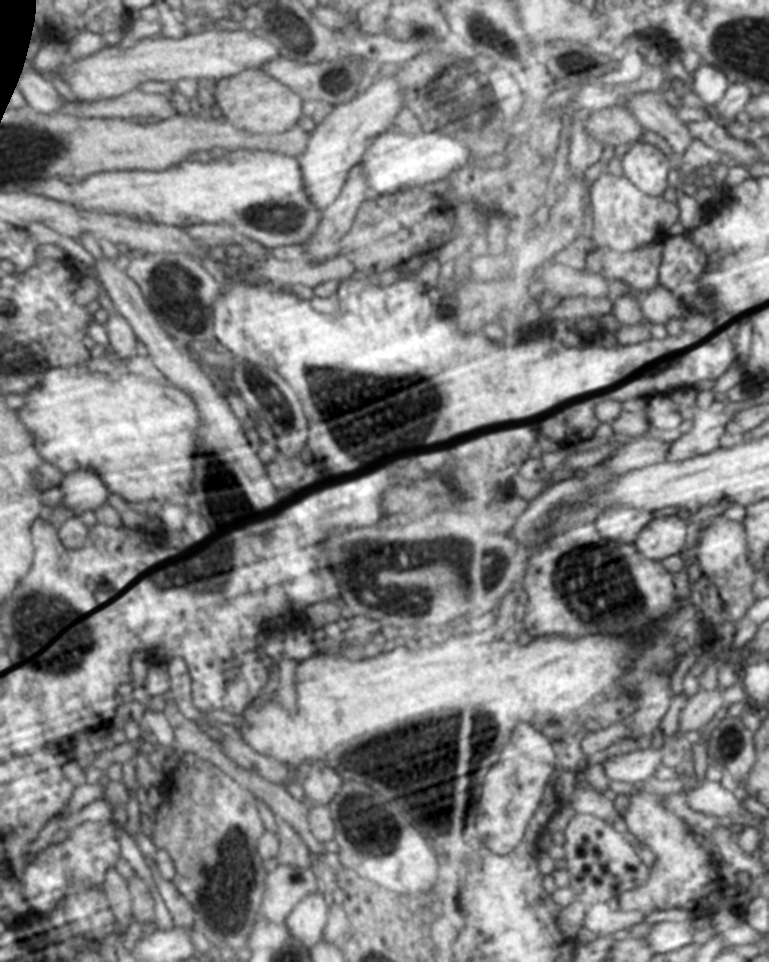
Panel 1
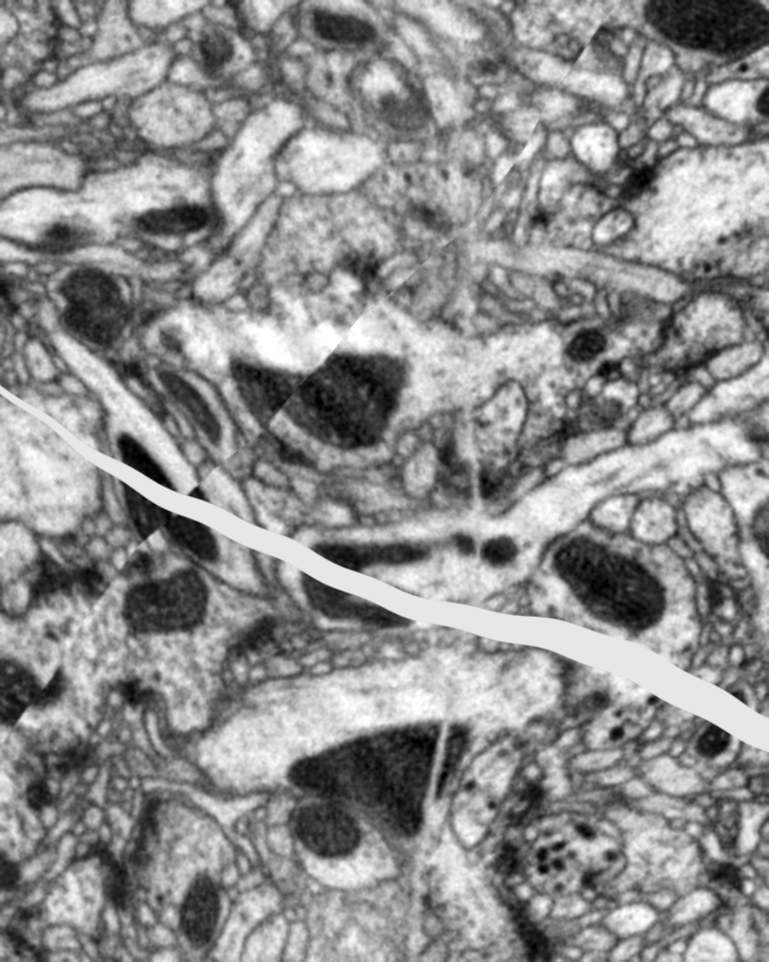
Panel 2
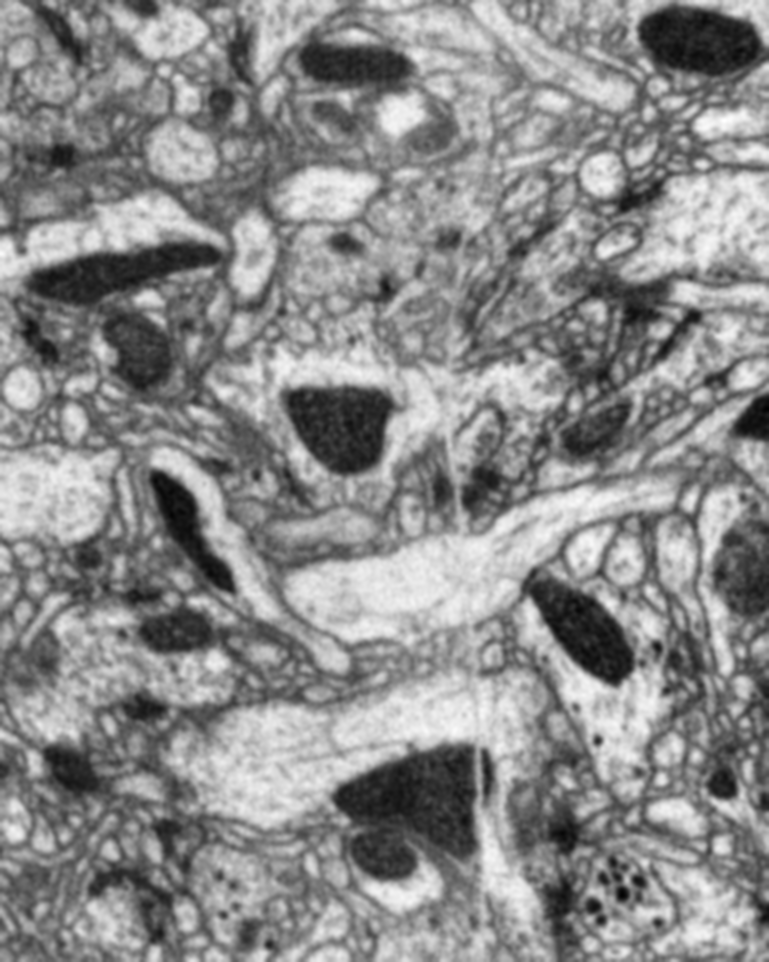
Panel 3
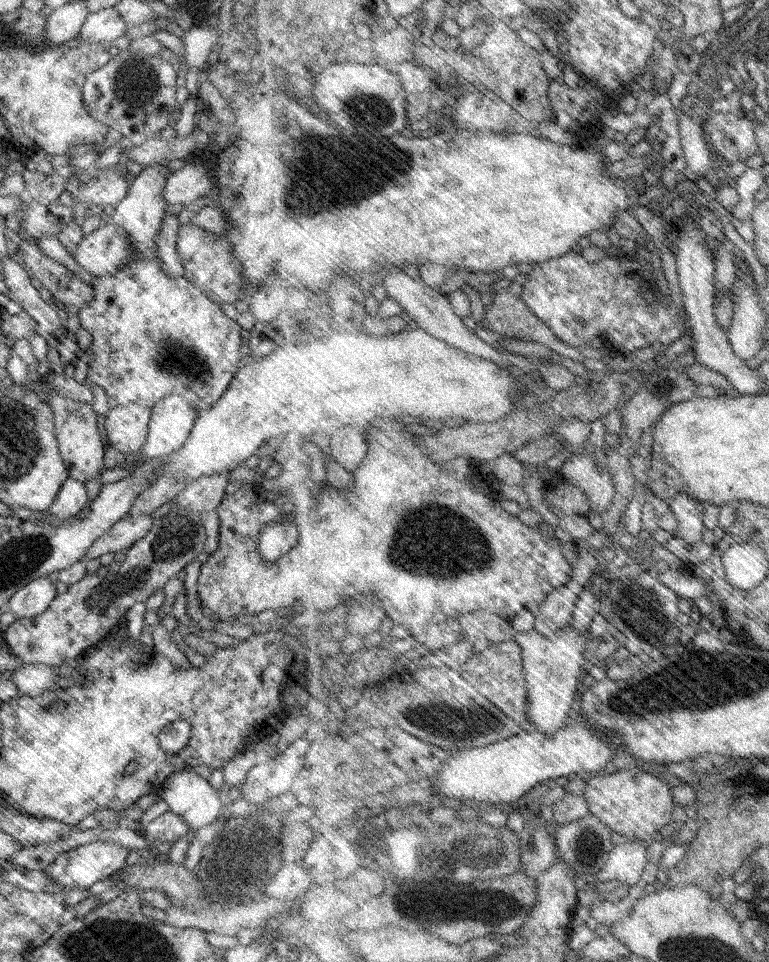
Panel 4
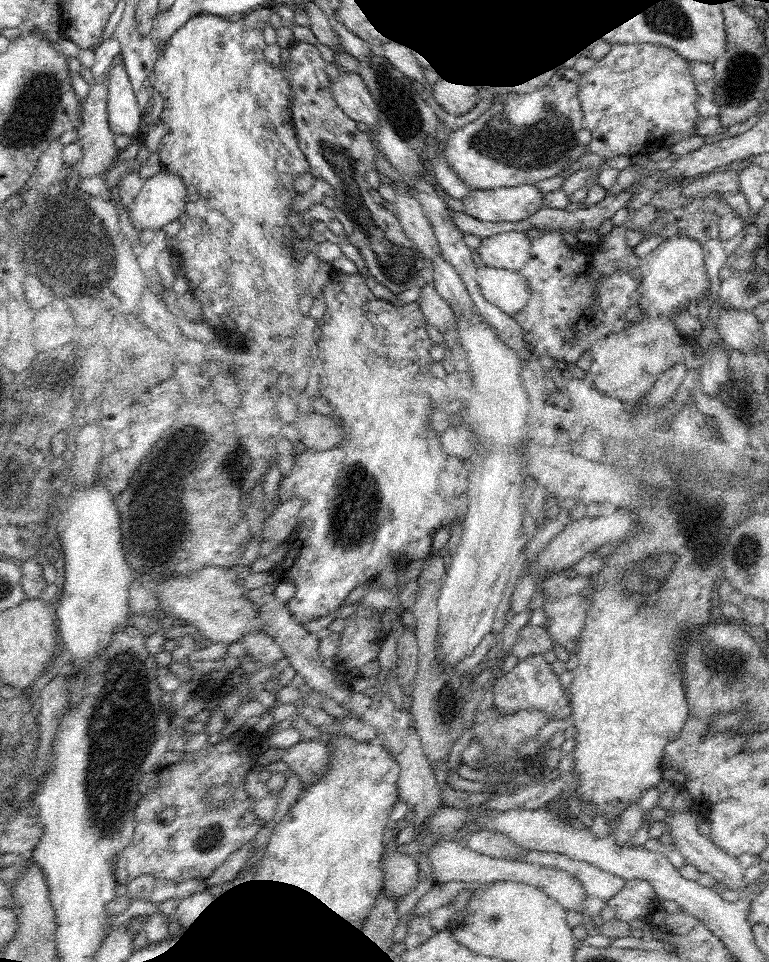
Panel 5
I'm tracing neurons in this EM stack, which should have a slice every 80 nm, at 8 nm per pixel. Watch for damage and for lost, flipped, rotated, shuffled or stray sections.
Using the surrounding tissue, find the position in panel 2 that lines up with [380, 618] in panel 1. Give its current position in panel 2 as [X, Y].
[359, 633]

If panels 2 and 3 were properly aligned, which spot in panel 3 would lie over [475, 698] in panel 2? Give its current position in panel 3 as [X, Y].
[497, 711]

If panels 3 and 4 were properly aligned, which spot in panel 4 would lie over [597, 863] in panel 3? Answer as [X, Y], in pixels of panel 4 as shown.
[161, 134]

